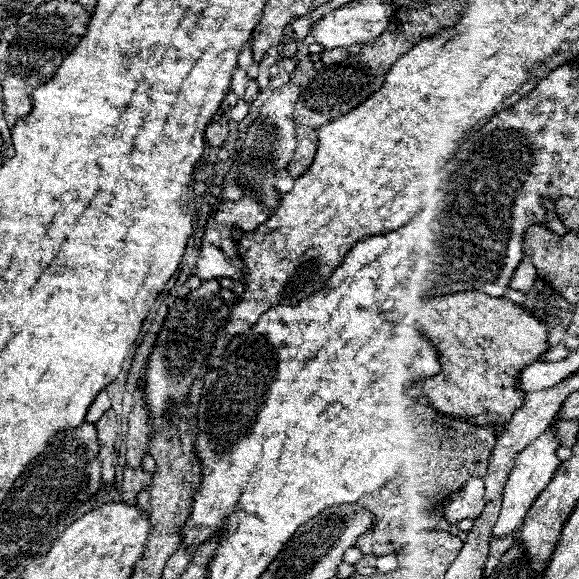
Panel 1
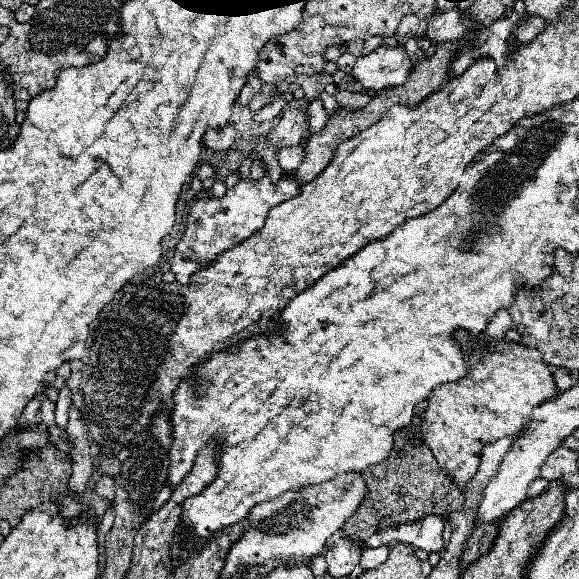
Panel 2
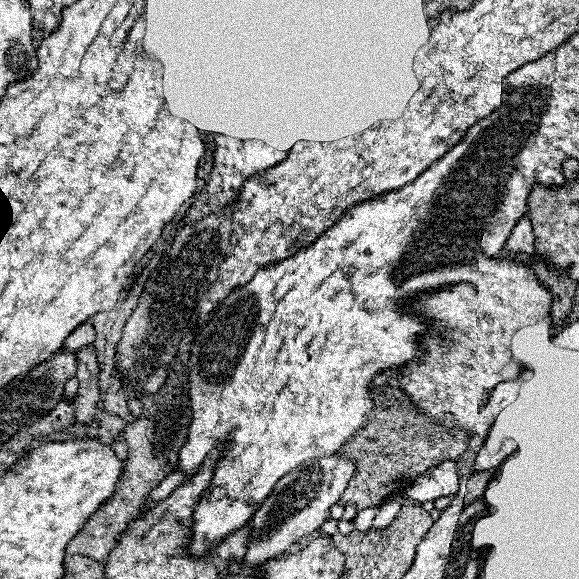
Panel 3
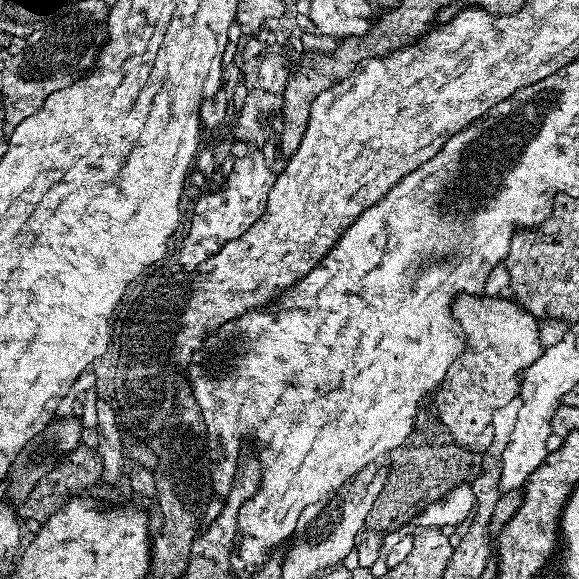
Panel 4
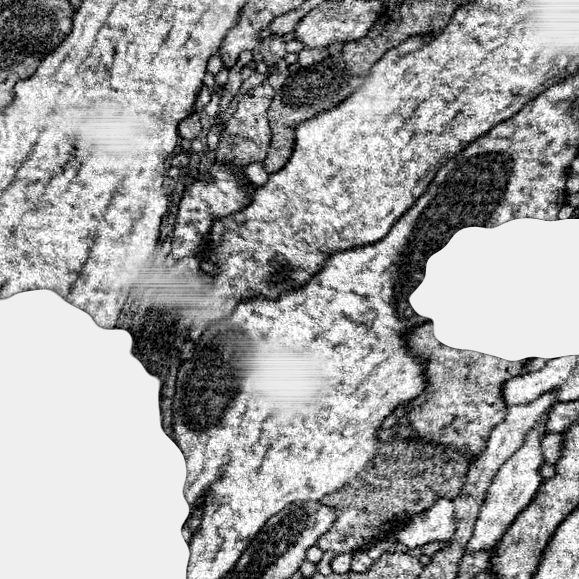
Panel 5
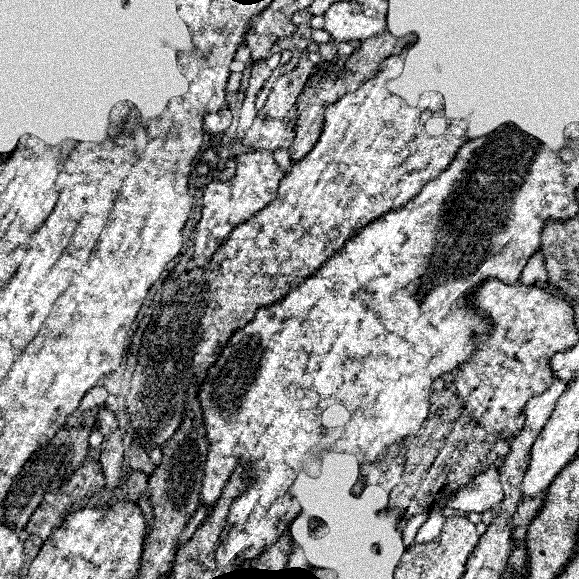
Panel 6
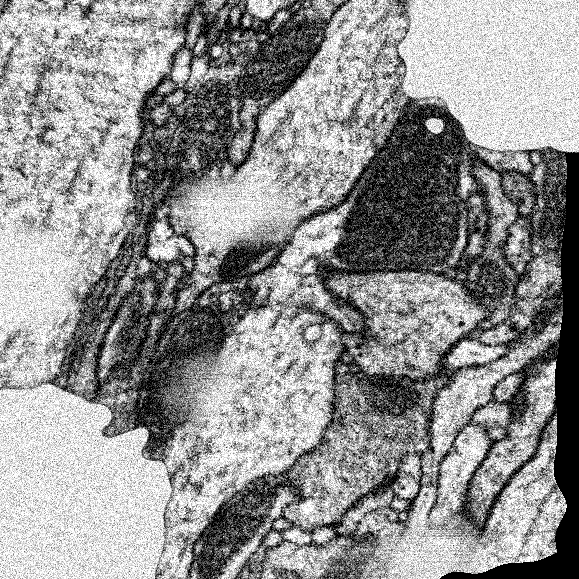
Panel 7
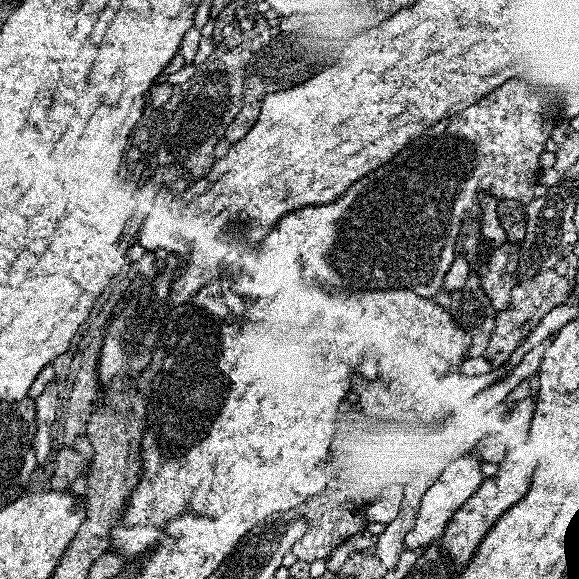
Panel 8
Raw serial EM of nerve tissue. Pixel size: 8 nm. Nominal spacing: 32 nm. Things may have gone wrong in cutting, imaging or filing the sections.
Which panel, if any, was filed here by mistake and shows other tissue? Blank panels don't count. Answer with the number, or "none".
none

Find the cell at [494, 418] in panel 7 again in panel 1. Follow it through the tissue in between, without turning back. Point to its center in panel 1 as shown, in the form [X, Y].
[566, 432]

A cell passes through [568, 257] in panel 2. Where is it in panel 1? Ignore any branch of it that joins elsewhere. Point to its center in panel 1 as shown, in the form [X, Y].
[564, 261]

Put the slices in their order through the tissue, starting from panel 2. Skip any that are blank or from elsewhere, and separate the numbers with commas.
2, 4, 6, 3, 5, 1, 8, 7

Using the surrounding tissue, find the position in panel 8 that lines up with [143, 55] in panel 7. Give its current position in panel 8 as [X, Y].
[155, 35]

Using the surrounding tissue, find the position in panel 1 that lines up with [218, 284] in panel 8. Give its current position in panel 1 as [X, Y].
[279, 308]

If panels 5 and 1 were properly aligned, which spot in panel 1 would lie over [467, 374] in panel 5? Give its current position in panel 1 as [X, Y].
[488, 359]

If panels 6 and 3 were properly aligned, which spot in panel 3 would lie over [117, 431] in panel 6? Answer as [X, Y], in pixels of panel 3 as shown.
[96, 378]

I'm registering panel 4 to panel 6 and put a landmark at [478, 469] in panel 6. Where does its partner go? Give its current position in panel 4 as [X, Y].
[451, 480]

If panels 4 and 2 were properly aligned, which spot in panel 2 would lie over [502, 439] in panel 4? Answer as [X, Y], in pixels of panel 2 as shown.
[485, 473]

